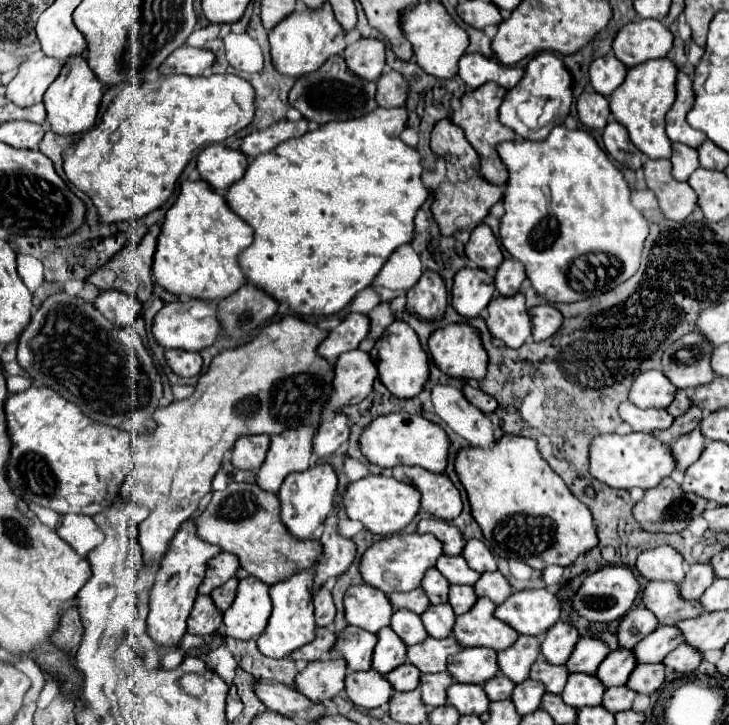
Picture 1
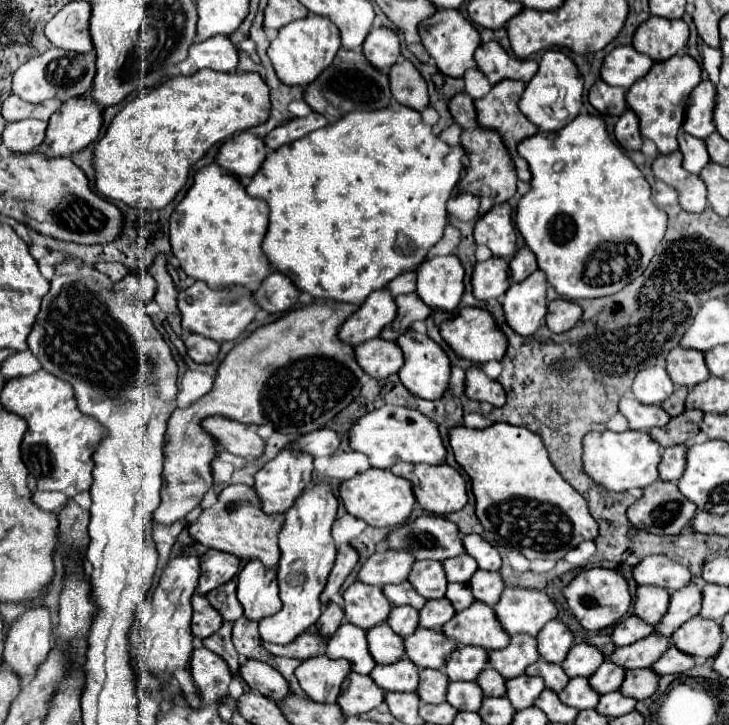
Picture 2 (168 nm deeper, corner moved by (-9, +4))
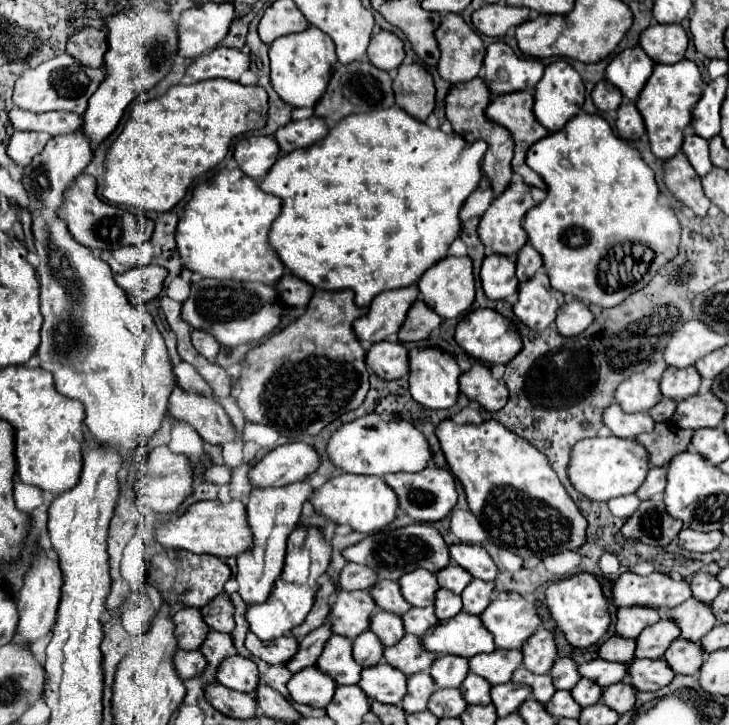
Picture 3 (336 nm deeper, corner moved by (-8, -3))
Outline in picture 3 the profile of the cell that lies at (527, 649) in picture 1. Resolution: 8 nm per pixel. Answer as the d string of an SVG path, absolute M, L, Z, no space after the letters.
M500 650L490 654L476 654L470 658L470 672L484 676L492 686L504 684L512 678L514 670L522 666L522 650Z

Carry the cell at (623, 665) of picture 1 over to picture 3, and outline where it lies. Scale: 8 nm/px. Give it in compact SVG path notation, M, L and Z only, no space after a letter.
M582 678L576 684L576 688L572 690L572 696L580 706L592 706L592 704L600 702L602 692L604 692L604 688L600 688L596 682L592 682L588 678Z

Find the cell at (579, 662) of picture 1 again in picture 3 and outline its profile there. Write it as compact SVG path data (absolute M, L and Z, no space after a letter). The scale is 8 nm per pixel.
M558 658L550 672L558 690L572 690L576 682L582 678L578 672L578 662L572 658Z

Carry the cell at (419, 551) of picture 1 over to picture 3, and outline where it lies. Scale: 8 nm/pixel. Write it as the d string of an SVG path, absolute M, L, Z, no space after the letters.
M346 564L340 574L340 586L344 590L368 590L378 580L378 572L364 564Z

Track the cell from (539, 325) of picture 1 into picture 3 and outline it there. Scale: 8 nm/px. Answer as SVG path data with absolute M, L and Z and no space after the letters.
M568 300L558 308L556 328L560 336L572 338L572 336L582 334L590 326L592 320L594 316L586 304L582 304L580 300Z

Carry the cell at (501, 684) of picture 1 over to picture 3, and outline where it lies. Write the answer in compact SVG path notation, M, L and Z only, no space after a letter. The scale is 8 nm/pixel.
M468 674L464 684L460 686L462 696L468 700L468 704L492 704L490 698L490 682L478 674Z

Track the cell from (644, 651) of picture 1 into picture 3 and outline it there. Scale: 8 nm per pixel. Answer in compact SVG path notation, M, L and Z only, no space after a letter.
M590 660L586 664L580 664L580 674L584 678L590 678L598 682L602 688L622 682L628 676L628 662L608 662L608 660Z

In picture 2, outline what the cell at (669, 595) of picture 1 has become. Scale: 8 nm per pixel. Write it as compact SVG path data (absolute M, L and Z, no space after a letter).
M639 587L635 595L633 615L641 617L649 625L657 625L659 619L667 613L669 593L661 587Z

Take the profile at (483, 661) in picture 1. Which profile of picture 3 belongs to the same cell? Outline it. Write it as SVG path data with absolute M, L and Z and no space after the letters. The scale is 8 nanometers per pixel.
M440 656L436 664L432 664L430 674L436 684L462 684L468 674L468 660L460 656Z

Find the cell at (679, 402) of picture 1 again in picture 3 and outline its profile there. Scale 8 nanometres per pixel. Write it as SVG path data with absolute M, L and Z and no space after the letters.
M664 398L664 400L660 400L660 402L650 410L650 416L652 416L656 422L670 422L672 416L674 416L674 412L676 412L676 406L678 406L678 402L674 402L674 400L670 400L670 398Z

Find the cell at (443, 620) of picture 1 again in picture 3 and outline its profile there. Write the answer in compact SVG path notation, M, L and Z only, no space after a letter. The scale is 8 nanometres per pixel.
M428 606L428 608L410 608L402 616L402 620L404 620L406 632L416 634L416 636L424 636L426 630L430 630L430 628L434 628L438 624L434 606Z

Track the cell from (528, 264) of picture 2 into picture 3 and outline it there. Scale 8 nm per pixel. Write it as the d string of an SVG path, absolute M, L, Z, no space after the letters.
M530 244L520 248L520 252L516 254L516 276L518 276L518 280L524 282L524 280L532 278L540 268L542 268L540 254Z

